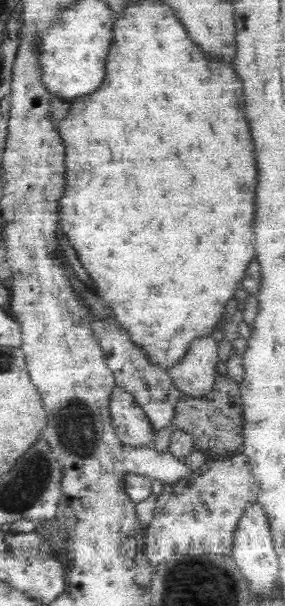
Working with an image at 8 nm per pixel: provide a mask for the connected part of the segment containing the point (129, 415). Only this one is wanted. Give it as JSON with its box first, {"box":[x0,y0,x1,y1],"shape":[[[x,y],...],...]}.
{"box":[105,383,154,446],"shape":[[[114,383],[105,407],[108,408],[114,434],[122,444],[144,446],[152,443],[154,433],[150,432],[148,418],[131,393]]]}

